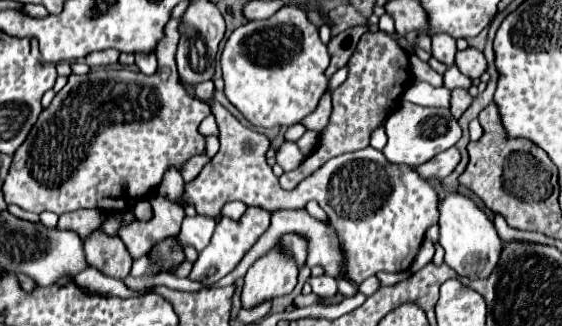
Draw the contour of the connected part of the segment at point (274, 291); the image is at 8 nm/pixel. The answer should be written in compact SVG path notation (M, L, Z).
M281 245L273 247L249 267L241 293L243 307L255 307L267 299L291 293L297 285L297 275L299 265L293 255Z

